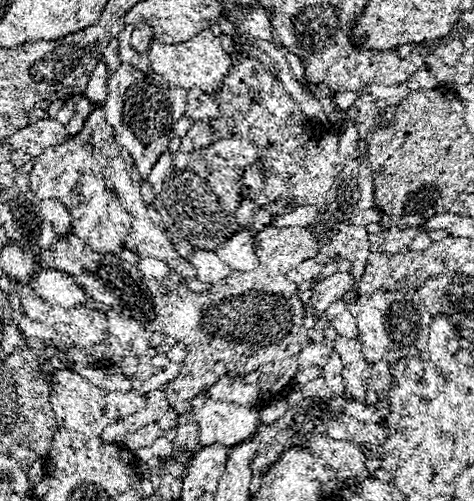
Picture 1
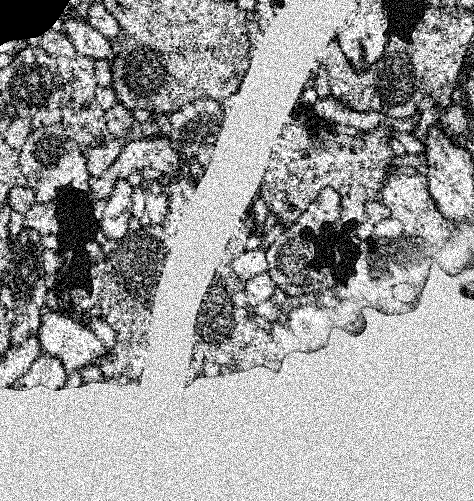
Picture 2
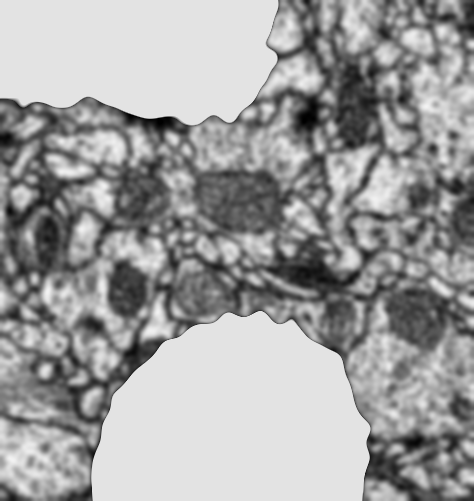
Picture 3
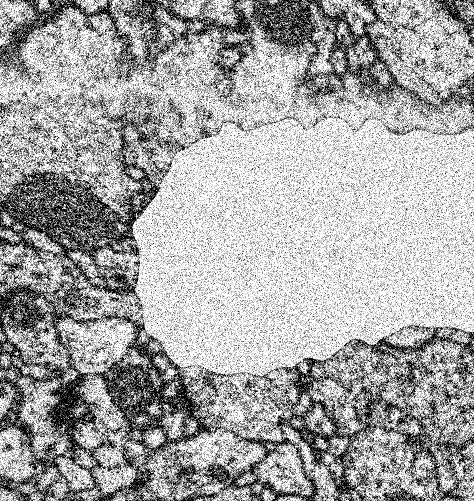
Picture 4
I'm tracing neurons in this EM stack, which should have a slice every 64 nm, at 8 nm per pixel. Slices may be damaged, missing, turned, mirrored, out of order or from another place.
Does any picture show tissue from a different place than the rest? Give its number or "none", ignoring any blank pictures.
none

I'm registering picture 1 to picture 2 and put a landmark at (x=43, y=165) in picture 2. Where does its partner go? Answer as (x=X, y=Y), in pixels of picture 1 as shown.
(x=399, y=338)

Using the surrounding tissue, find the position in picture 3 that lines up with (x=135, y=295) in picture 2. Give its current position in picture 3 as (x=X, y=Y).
(x=238, y=174)

